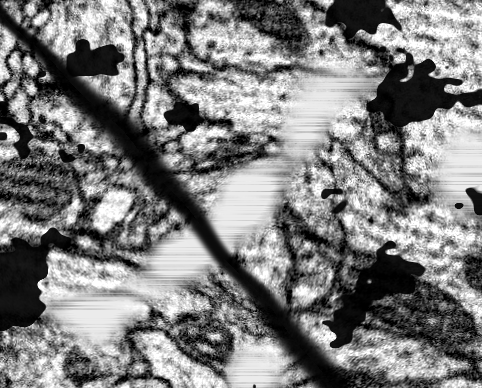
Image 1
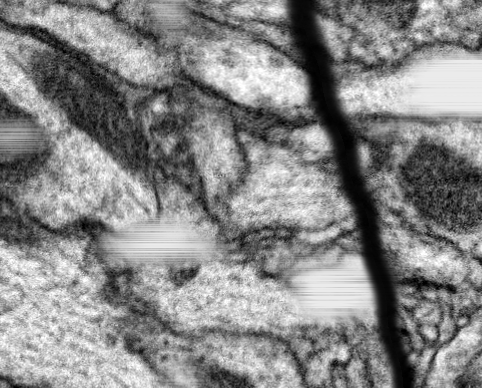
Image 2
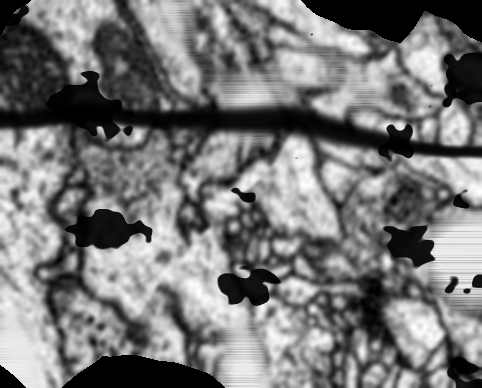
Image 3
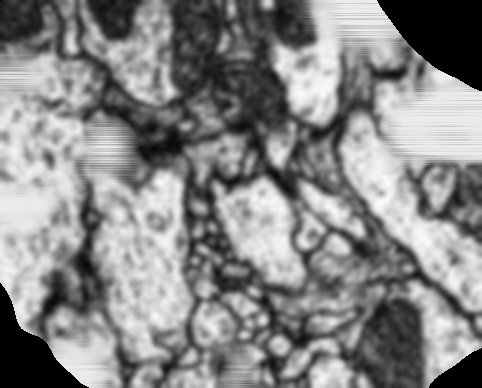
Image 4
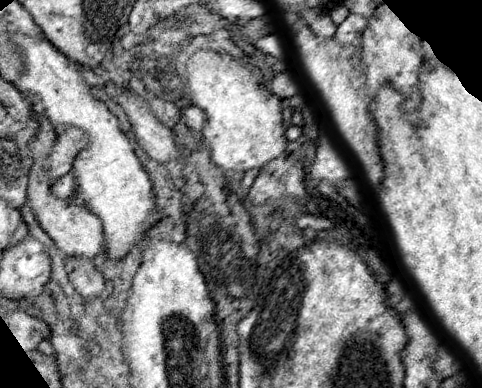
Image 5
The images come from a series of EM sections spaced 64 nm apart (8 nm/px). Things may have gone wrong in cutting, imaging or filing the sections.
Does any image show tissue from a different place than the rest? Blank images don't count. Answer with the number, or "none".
none

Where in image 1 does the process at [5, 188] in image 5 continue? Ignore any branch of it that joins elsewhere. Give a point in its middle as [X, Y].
[67, 366]

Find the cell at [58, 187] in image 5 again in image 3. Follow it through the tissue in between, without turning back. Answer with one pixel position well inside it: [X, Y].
[428, 127]

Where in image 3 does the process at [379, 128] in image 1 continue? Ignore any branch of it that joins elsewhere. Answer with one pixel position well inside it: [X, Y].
[66, 208]

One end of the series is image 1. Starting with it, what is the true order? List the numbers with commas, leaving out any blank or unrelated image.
1, 2, 3, 4, 5

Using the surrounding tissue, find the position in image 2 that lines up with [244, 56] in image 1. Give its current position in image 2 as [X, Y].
[239, 343]

